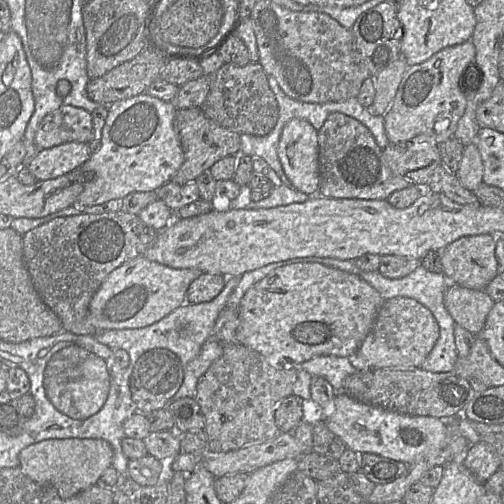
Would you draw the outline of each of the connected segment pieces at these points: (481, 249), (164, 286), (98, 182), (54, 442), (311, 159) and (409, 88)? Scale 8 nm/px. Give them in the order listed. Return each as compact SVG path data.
M481 234L463 236L439 249L443 273L447 276L449 285L456 283L466 288L485 291L487 285L500 272L495 255L495 246L496 235Z
M139 255L114 269L95 292L89 304L91 323L98 330L153 324L185 303L189 285L202 273L195 268L172 268Z
M146 93L130 99L117 101L108 107L108 115L102 130L100 147L75 172L81 177L90 174L92 179L84 183L76 205L89 207L115 199L123 199L135 192L157 191L176 175L184 162L184 153L175 129L177 109L171 102L165 102Z
M47 439L31 444L19 453L19 468L37 483L53 486L59 496L68 499L97 484L103 473L112 466L114 451L103 439Z
M293 118L283 127L277 149L282 168L294 188L318 195L318 131L308 121Z
M470 39L462 44L444 48L423 63L407 68L393 103L384 114L384 126L389 143L405 142L418 135L426 135L433 139L435 143L440 144L454 137L457 124L465 112L469 91L475 90L475 86L468 77L474 74L474 77L471 78L480 77L482 83L483 74L480 68L474 64L475 55L476 49Z

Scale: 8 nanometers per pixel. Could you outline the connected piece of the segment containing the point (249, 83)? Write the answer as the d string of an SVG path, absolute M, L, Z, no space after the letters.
M250 62L245 66L224 64L209 77L210 91L199 107L209 120L239 135L265 136L273 130L279 117L279 105L260 63Z

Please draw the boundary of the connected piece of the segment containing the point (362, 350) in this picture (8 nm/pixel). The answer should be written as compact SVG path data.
M395 296L384 300L372 329L359 347L348 356L357 369L420 367L439 337L439 325L433 313L417 300Z

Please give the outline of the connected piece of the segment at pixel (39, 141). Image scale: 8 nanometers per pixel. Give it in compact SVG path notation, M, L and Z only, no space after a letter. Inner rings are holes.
M61 106L39 123L35 144L37 151L66 142L89 143L93 139L91 113L74 106Z

